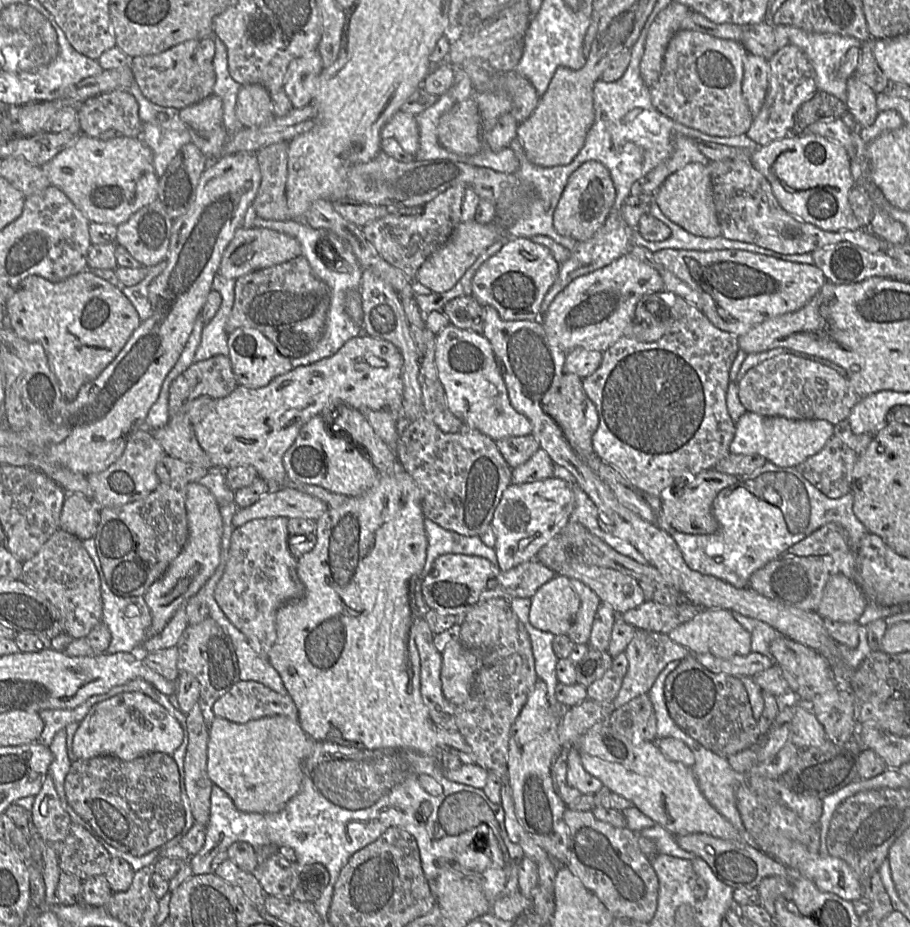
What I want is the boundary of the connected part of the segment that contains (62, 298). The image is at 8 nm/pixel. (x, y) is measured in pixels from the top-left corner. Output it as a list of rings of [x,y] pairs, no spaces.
[[[85,270],[60,282],[50,282],[40,276],[28,276],[20,282],[12,297],[5,303],[4,312],[9,326],[20,338],[41,344],[60,390],[72,402],[80,388],[96,379],[117,357],[141,320],[122,291],[109,282]]]

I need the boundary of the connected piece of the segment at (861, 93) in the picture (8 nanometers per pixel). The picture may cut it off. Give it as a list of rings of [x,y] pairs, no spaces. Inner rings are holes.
[[[854,76],[846,81],[847,110],[855,118],[858,127],[871,126],[879,113],[876,105],[877,94]]]

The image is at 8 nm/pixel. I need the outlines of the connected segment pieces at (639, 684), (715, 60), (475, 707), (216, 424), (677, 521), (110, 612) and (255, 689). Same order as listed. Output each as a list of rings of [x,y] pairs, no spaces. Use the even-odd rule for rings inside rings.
[[[637,629],[624,653],[628,660],[628,668],[622,678],[621,688],[612,702],[612,709],[619,708],[630,700],[648,693],[659,673],[669,662],[681,661],[691,652],[671,640],[668,634]]]
[[[680,30],[670,40],[660,76],[650,88],[653,106],[672,121],[707,135],[745,135],[754,119],[742,94],[747,53],[739,42]]]
[[[491,598],[464,614],[460,624],[460,642],[476,654],[479,667],[471,695],[456,708],[457,731],[471,746],[476,764],[501,778],[501,806],[507,834],[521,846],[525,856],[538,865],[551,860],[550,855],[533,841],[519,822],[508,776],[510,730],[538,680],[529,635],[508,600]]]
[[[361,333],[349,339],[334,355],[306,366],[293,368],[275,377],[267,386],[250,389],[238,385],[228,396],[214,400],[207,415],[195,425],[197,441],[209,456],[215,469],[227,470],[237,466],[251,466],[260,478],[273,488],[286,485],[288,478],[283,456],[299,435],[301,428],[314,416],[340,403],[359,410],[388,410],[398,423],[403,420],[403,359],[390,341]]]
[[[715,469],[704,470],[674,486],[666,488],[660,496],[659,514],[655,524],[665,531],[687,534],[711,534],[718,530],[718,522],[713,515],[712,506],[718,493],[738,479],[738,476],[719,472]],[[683,487],[683,490],[680,490]]]
[[[94,538],[84,540],[82,543],[100,576],[103,602],[102,623],[111,633],[111,641],[106,653],[140,652],[140,647],[146,640],[147,631],[152,623],[152,615],[144,596],[124,598],[113,594],[104,579]],[[130,604],[135,604],[139,608],[139,615],[135,617],[125,615],[125,609]]]
[[[242,680],[235,683],[228,692],[214,703],[213,712],[215,717],[221,717],[239,724],[275,715],[283,715],[296,720],[299,717],[298,709],[289,694],[279,694],[260,682]]]

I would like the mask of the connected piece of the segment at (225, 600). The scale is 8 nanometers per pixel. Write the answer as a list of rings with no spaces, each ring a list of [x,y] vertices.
[[[287,517],[260,518],[235,528],[229,559],[214,593],[217,604],[229,621],[266,659],[277,638],[277,610],[285,602],[300,598],[305,592],[305,586],[297,574],[297,558],[288,547],[288,521]]]

